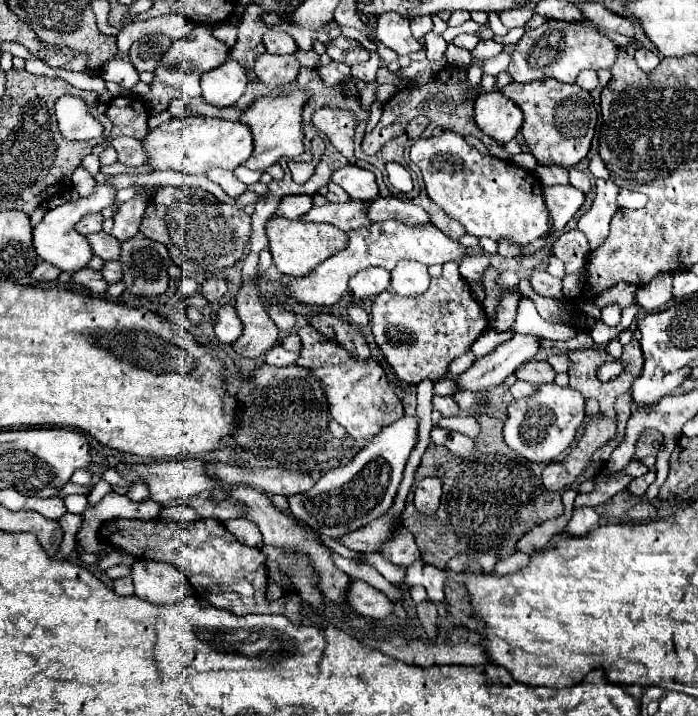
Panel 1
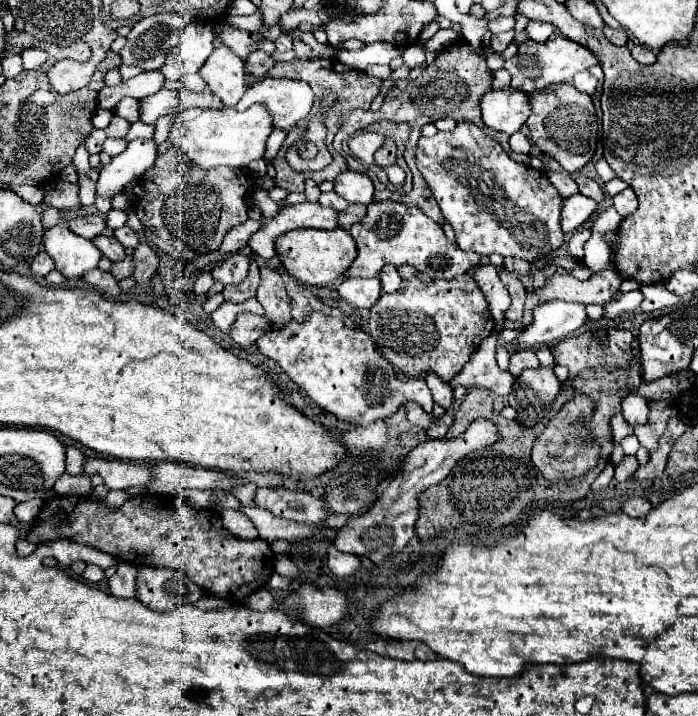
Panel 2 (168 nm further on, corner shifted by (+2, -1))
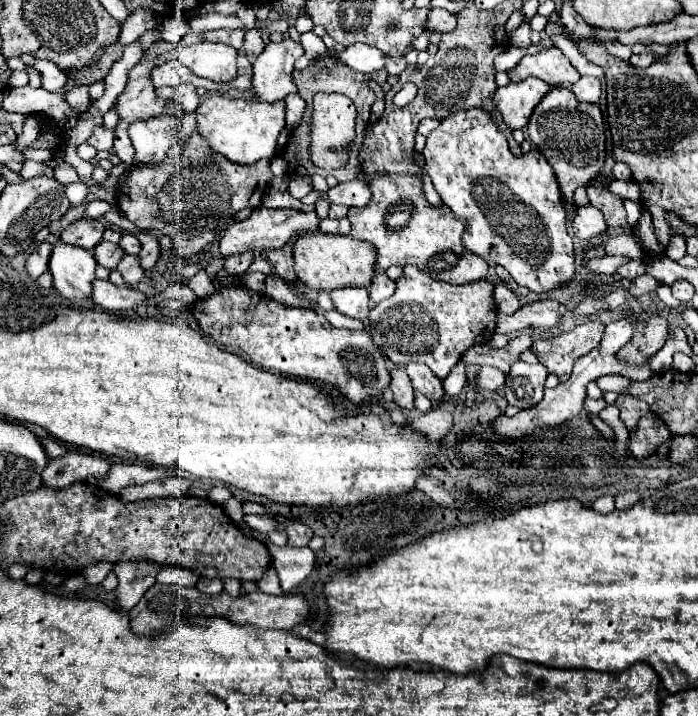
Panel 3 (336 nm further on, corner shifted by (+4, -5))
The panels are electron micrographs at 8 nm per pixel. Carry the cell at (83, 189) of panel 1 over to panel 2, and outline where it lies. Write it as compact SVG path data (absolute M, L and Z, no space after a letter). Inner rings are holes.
M80 142L80 146L76 148L76 156L74 156L74 164L76 164L78 172L90 172L90 164L88 164L88 150L86 150L84 142Z

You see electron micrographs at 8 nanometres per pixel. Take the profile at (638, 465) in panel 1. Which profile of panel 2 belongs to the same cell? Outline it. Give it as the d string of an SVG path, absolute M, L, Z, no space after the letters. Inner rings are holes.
M624 456L622 462L616 464L616 474L614 474L614 478L620 480L620 482L624 482L626 478L630 478L630 476L636 472L636 468L638 468L636 456Z

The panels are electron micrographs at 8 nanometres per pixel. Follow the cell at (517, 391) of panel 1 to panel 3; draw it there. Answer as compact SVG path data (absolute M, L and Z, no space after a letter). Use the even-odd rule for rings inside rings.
M482 366L476 374L476 388L488 390L488 392L498 392L506 382L506 376L498 368Z

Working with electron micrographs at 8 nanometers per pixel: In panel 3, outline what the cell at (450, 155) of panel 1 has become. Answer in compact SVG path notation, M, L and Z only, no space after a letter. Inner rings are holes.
M470 108L464 112L454 112L440 126L430 132L428 142L422 150L426 174L432 178L436 192L442 202L452 210L456 218L466 222L462 234L462 246L472 254L504 266L512 278L530 288L532 292L550 292L566 284L574 274L574 246L566 230L566 210L562 194L552 166L538 150L530 150L522 156L512 156L508 142L502 132L492 124L490 114L480 108Z

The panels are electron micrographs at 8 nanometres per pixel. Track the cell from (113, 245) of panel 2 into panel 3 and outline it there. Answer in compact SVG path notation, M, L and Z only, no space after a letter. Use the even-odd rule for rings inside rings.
M100 242L96 248L94 248L94 256L96 256L96 262L108 270L114 270L120 262L120 258L124 256L124 250L118 246L118 244L110 244L110 242Z

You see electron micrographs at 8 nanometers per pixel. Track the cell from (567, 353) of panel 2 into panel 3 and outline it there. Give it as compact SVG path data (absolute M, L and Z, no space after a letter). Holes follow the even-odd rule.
M586 322L582 326L576 326L570 332L562 332L556 338L548 340L534 340L532 350L536 352L540 364L548 368L548 372L554 372L560 376L564 382L564 374L560 370L568 370L566 376L570 376L570 370L578 356L586 356L590 350L594 350L600 342L600 332L598 328L604 328L604 322Z

